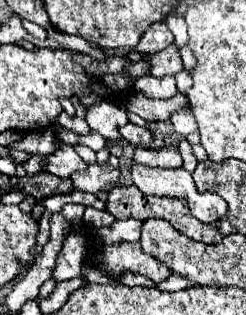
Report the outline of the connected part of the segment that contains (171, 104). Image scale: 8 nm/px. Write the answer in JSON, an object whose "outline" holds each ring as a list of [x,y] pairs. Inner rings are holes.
{"outline":[[[135,93],[131,97],[131,103],[127,103],[127,109],[143,117],[145,121],[167,121],[171,119],[173,113],[185,107],[189,107],[189,101],[181,93],[177,93],[173,99],[167,99],[167,101],[155,101],[155,99],[147,99],[145,95]]]}

